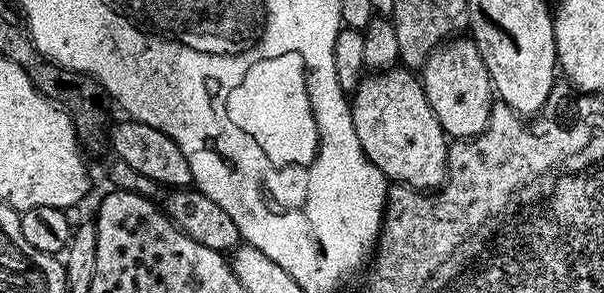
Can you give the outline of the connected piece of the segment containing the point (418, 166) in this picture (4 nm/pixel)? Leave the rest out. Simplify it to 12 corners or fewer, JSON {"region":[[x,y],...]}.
{"region":[[415,71],[367,73],[350,111],[391,183],[434,192],[448,136]]}

